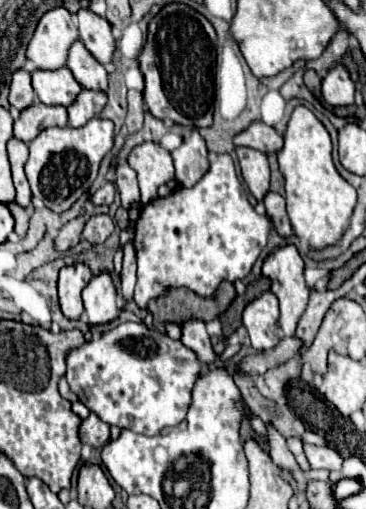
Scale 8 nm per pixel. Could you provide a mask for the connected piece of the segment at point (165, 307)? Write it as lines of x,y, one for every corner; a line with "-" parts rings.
222,282
218,292
210,298
200,298
188,288
174,288
162,298
152,300
148,304
148,310
154,316
154,328
166,334
168,322
182,326
182,322
188,322
194,318
202,322
210,322
218,318
228,310
234,298
236,298
236,290
234,290
234,284
230,282

